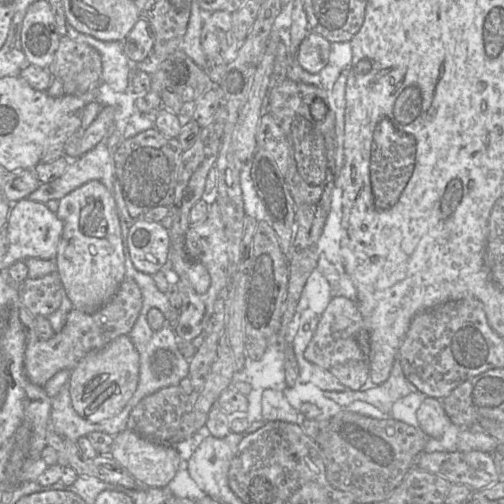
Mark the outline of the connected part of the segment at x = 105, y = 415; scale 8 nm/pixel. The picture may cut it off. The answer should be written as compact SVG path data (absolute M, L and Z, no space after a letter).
M128 335L85 355L70 371L68 382L74 410L83 419L98 423L118 414L133 396L139 380L139 354Z

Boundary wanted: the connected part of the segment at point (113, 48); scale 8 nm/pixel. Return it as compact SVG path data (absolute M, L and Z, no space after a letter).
M66 24L66 35L74 41L93 46L100 54L102 81L115 92L124 92L128 86L131 62L123 52L121 41L102 41L81 33Z

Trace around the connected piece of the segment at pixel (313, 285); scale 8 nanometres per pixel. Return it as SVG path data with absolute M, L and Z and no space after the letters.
M317 268L314 269L306 281L299 302L296 306L293 319L288 324L286 330L287 343L292 343L299 327L300 316L305 309L311 309L319 316L323 314L332 299L330 291L331 285Z

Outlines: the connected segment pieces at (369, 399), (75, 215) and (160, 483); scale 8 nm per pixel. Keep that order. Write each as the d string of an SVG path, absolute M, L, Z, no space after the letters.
M397 358L393 363L388 379L381 385L356 391L323 391L323 394L342 408L346 408L354 401L363 401L388 414L398 399L415 391L418 389L406 379Z
M92 180L61 198L55 214L63 222L55 257L56 270L73 308L93 314L115 295L126 278L124 245L115 200L104 185Z
M125 429L113 436L109 455L147 487L165 487L176 475L181 461L179 448L146 440Z

